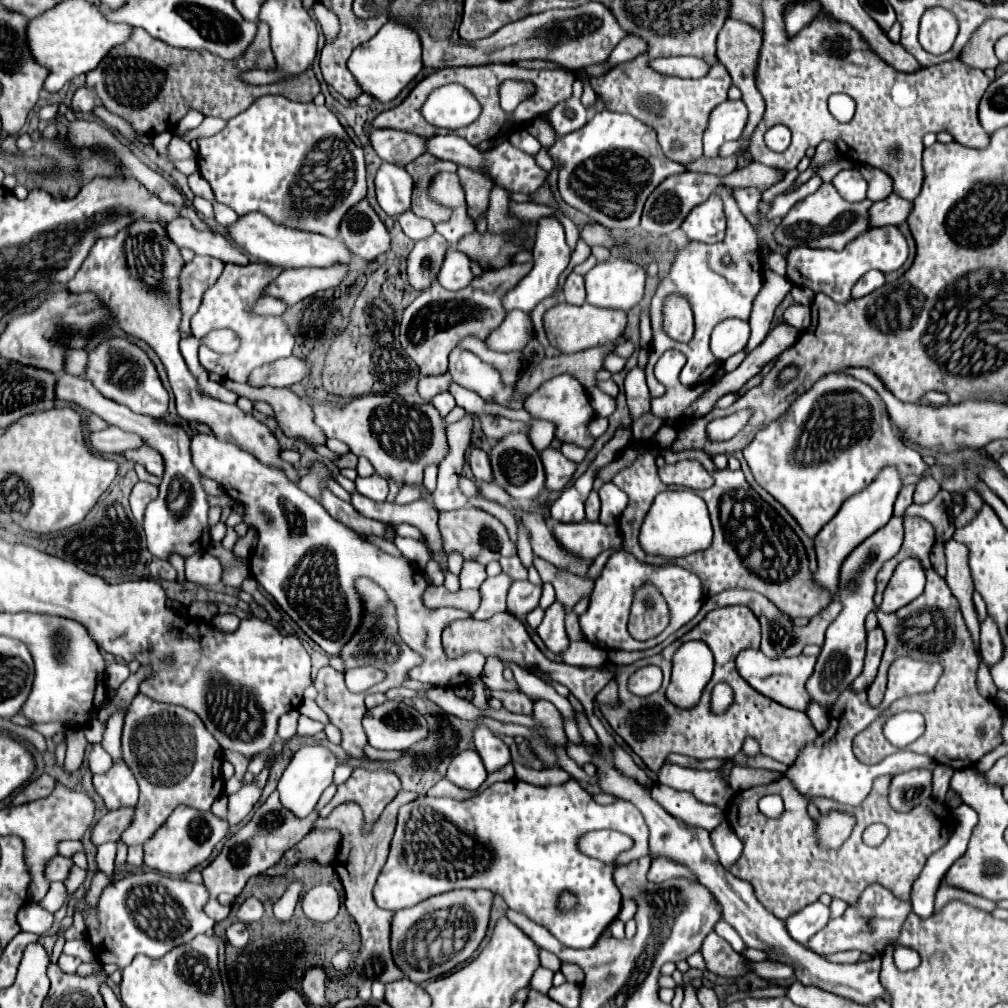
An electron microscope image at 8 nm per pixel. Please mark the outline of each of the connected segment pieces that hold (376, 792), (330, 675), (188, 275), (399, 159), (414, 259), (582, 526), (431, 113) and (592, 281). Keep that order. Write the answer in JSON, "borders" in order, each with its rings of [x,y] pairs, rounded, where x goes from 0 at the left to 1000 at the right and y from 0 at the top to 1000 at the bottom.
{"borders":[[[[353,762],[349,770],[335,780],[331,792],[317,804],[317,810],[325,810],[333,800],[341,796],[353,796],[361,804],[363,821],[369,821],[379,804],[391,794],[397,784],[397,774],[387,764],[363,764]]],[[[325,661],[325,665],[317,665],[312,673],[312,683],[315,685],[315,692],[313,692],[313,698],[325,708],[327,716],[339,726],[339,742],[349,748],[349,750],[357,750],[361,752],[361,746],[359,746],[359,740],[364,738],[364,730],[361,730],[361,724],[359,724],[359,710],[363,707],[363,700],[361,694],[357,694],[357,688],[351,688],[343,683],[341,679],[341,667],[333,667],[331,663]]],[[[192,254],[192,258],[183,262],[179,270],[179,282],[183,282],[179,292],[180,335],[188,333],[188,315],[194,312],[194,306],[198,304],[202,288],[216,278],[220,266],[222,266],[222,260],[208,254]]],[[[387,127],[369,129],[367,141],[379,159],[397,163],[397,165],[403,165],[405,161],[421,153],[421,139],[407,131],[397,131],[397,129],[387,129]]],[[[429,232],[417,240],[413,240],[409,252],[405,254],[405,278],[413,288],[425,286],[431,280],[440,250],[444,248],[444,240],[437,232]]],[[[577,516],[565,520],[550,520],[548,526],[552,536],[556,536],[563,548],[571,548],[581,556],[589,556],[595,548],[617,540],[615,524],[611,520],[599,522],[595,518]]],[[[442,83],[427,91],[419,105],[419,115],[429,125],[454,129],[476,115],[476,101],[464,87]]],[[[621,256],[593,260],[581,274],[581,300],[597,306],[625,308],[639,294],[641,270]]]]}

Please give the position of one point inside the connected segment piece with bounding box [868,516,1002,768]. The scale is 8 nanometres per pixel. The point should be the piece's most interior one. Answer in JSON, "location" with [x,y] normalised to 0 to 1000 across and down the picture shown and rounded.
{"location":[951,725]}

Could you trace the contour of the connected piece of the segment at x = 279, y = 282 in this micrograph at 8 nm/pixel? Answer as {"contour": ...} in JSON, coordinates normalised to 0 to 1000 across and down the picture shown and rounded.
{"contour":[[[329,262],[325,266],[298,266],[280,268],[280,272],[266,284],[266,294],[274,294],[284,302],[294,302],[317,288],[333,286],[345,272],[345,262]]]}

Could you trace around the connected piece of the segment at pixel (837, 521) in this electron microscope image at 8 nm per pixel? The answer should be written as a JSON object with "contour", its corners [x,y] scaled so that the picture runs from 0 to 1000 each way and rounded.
{"contour":[[[879,462],[873,466],[873,470],[867,474],[865,480],[861,480],[855,488],[843,492],[831,510],[812,528],[808,534],[810,540],[810,550],[812,550],[812,565],[808,567],[808,575],[821,583],[825,589],[829,589],[829,571],[833,567],[833,560],[837,558],[837,552],[845,548],[853,538],[857,538],[861,532],[865,532],[869,526],[879,522],[879,518],[885,512],[885,502],[895,484],[895,472],[889,462]]]}

